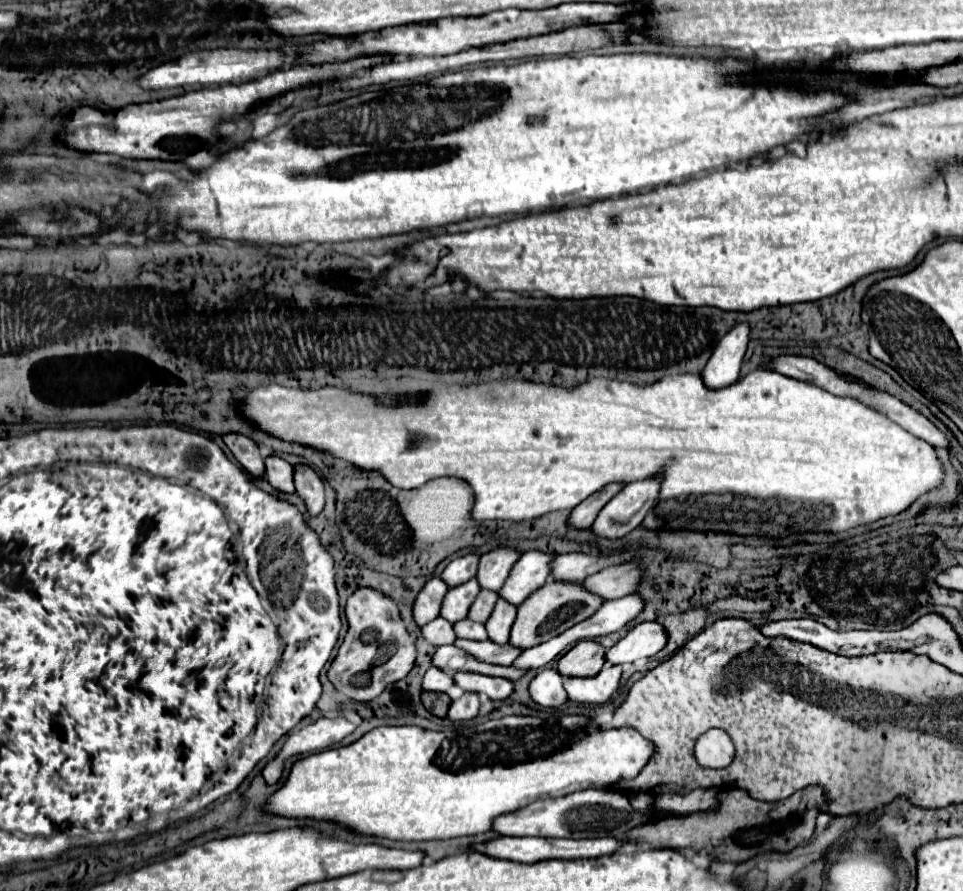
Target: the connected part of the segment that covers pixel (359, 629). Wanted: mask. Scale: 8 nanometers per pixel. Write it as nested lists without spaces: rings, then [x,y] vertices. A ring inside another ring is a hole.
[[[359,588],[345,604],[347,634],[333,658],[327,678],[347,698],[357,702],[369,702],[377,698],[389,684],[403,680],[415,664],[415,642],[409,638],[403,620],[397,610],[397,602],[377,590]],[[385,654],[385,662],[379,660]]]

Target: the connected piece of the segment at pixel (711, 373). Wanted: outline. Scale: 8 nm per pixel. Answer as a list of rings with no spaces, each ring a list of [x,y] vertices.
[[[735,324],[715,346],[705,370],[703,380],[709,388],[729,386],[739,378],[741,360],[749,344],[749,324]]]

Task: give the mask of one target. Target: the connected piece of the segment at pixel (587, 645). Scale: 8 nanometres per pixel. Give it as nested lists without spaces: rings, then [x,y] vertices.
[[[593,640],[577,642],[557,664],[561,676],[595,676],[605,664],[605,650]]]

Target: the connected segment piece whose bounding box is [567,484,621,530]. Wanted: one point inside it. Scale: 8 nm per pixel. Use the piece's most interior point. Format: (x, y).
(582, 516)

